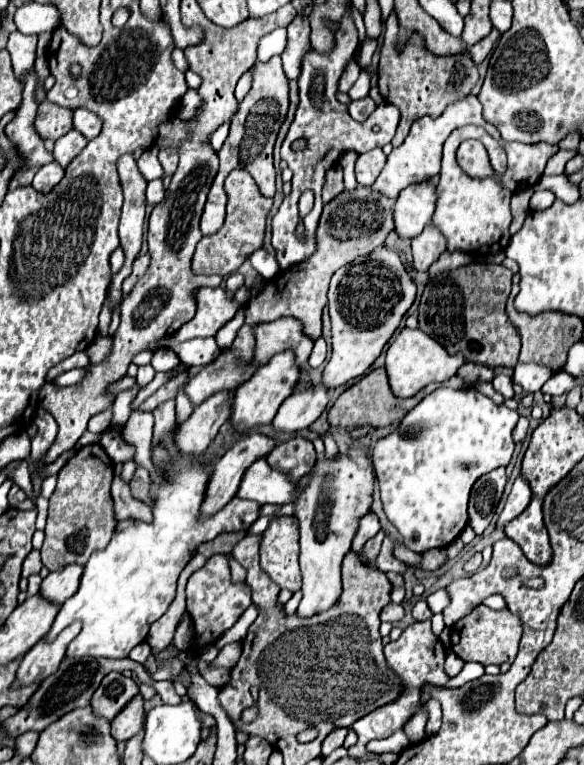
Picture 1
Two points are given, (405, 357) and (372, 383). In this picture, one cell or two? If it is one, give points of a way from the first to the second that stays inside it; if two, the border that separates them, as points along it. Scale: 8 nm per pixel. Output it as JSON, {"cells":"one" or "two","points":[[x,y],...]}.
{"cells":"two","points":[[384,368],[387,371],[389,384],[394,395],[401,398],[414,397],[416,393],[419,393],[429,384],[439,383],[442,385]]}

